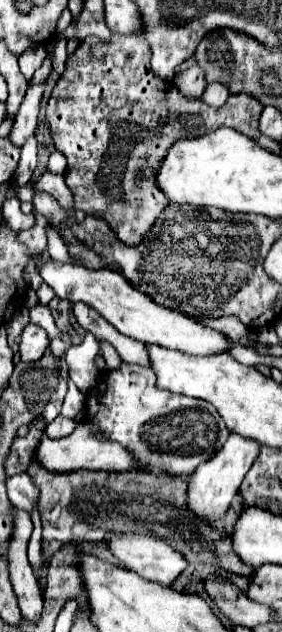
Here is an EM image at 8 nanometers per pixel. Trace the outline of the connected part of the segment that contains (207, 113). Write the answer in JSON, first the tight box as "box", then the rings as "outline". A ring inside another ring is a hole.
{"box":[47,34,263,246],"outline":[[[113,34],[111,40],[97,40],[95,36],[85,38],[73,56],[67,58],[65,72],[59,76],[51,98],[47,102],[47,124],[55,148],[67,156],[65,184],[73,192],[73,211],[83,210],[87,216],[103,218],[117,238],[129,246],[141,242],[159,214],[165,210],[167,200],[155,186],[155,174],[159,162],[165,158],[169,146],[179,138],[195,138],[215,128],[233,128],[247,134],[251,140],[263,144],[263,134],[259,132],[259,114],[263,106],[255,102],[249,94],[231,94],[221,108],[211,108],[199,98],[187,98],[179,94],[173,82],[159,78],[149,64],[151,50],[149,44],[139,34]],[[133,132],[139,132],[133,146]]]}

